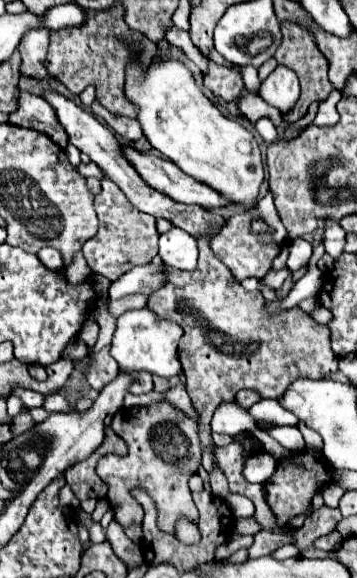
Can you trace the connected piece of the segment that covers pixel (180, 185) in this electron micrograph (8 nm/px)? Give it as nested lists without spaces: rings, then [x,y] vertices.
[[[125,145],[123,151],[131,159],[135,169],[139,171],[139,175],[151,187],[169,195],[171,199],[181,201],[181,203],[193,203],[193,205],[199,205],[205,209],[231,205],[231,201],[223,199],[223,195],[219,195],[219,191],[207,187],[205,183],[199,183],[197,179],[193,179],[191,175],[187,175],[179,167],[175,167],[175,163],[159,159],[151,153],[149,155],[139,153],[131,145]]]

